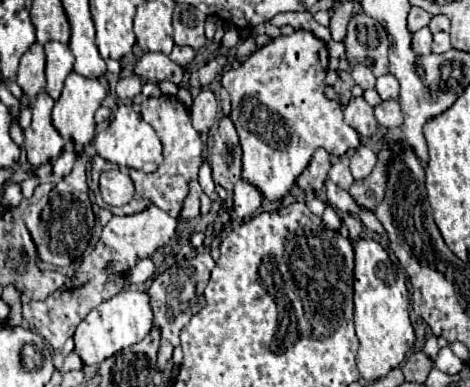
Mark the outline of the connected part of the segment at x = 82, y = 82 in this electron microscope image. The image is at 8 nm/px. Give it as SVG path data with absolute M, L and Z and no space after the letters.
M71 73L65 81L59 101L53 107L53 115L51 115L53 127L61 133L63 139L71 139L73 143L79 143L79 145L91 143L91 139L95 137L93 115L105 97L107 97L107 89L97 79L87 79L87 77L81 77L79 73Z

